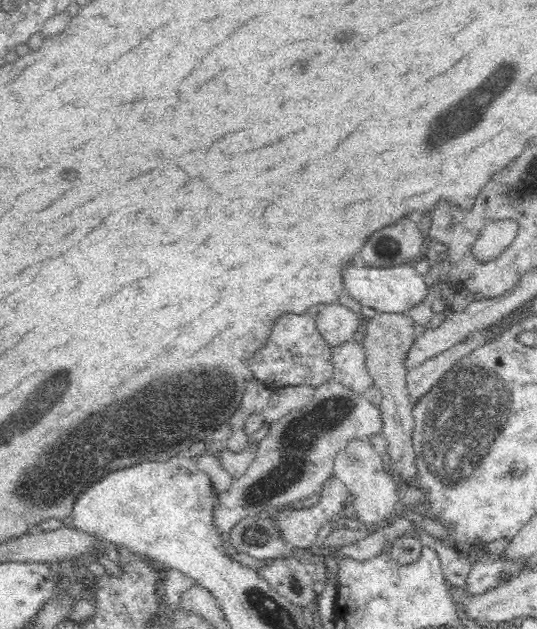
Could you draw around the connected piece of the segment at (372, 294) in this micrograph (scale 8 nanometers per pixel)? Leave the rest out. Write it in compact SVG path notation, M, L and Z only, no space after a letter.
M351 260L347 266L343 266L341 276L343 277L344 294L361 303L362 306L373 308L377 313L408 312L419 302L425 300L430 288L423 279L424 275L413 267L413 263L391 268L375 268L365 266L360 260Z

